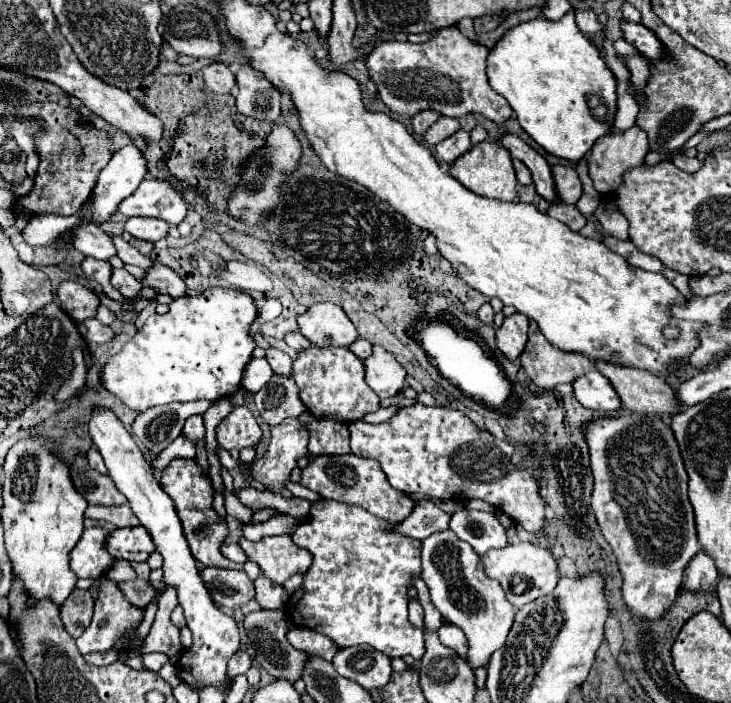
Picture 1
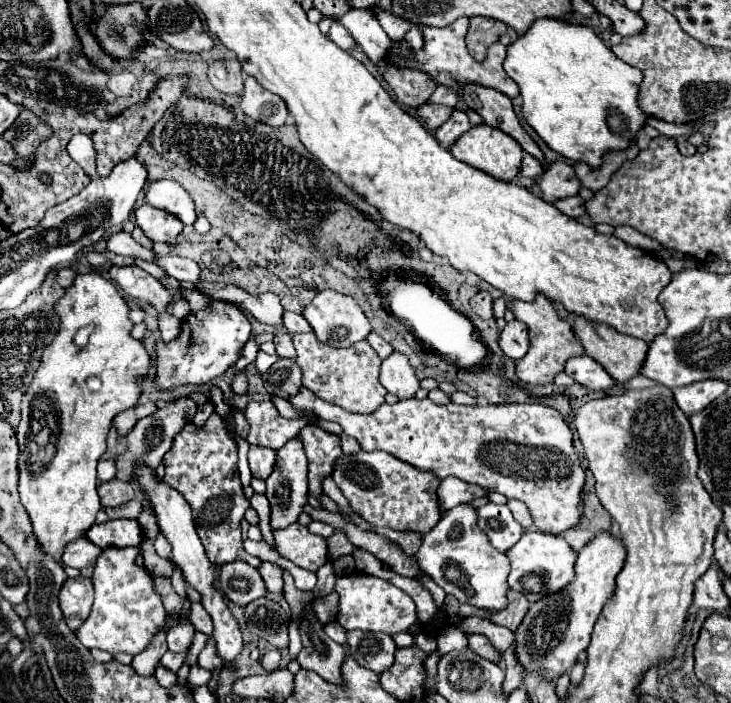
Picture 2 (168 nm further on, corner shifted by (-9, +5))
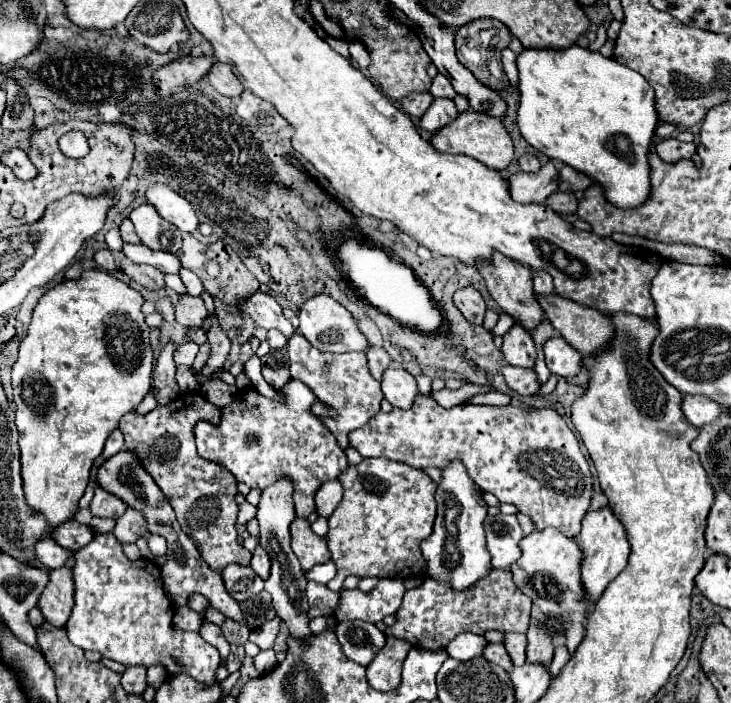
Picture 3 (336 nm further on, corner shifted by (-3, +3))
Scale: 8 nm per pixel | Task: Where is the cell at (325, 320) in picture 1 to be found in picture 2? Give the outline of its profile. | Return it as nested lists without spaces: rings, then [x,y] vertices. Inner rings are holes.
[[[326,289],[326,291],[320,291],[308,305],[306,309],[302,311],[302,315],[306,317],[306,321],[312,325],[316,337],[330,345],[330,347],[350,347],[354,345],[356,341],[362,341],[366,339],[366,335],[370,333],[370,323],[366,319],[366,315],[362,313],[360,305],[348,297],[348,295],[342,295],[338,291],[332,291],[332,289]]]

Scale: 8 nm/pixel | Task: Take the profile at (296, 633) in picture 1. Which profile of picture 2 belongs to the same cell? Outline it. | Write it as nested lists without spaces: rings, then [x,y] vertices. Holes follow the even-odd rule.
[[[330,621],[330,623],[326,623],[326,625],[324,625],[324,631],[326,631],[326,633],[328,633],[328,637],[330,637],[330,639],[334,639],[336,643],[346,645],[346,631],[342,629],[342,625],[340,625],[340,623]]]

